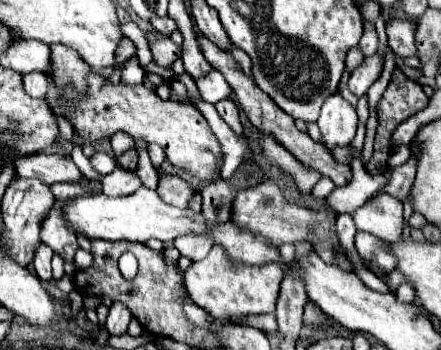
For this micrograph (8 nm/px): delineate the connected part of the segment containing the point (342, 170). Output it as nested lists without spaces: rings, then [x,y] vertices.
[[[198,36],[198,44],[202,48],[202,54],[206,56],[206,60],[210,62],[210,66],[214,70],[218,70],[226,82],[230,84],[230,88],[234,90],[236,94],[236,100],[238,104],[242,106],[242,110],[246,112],[248,120],[264,134],[272,134],[278,138],[278,142],[288,150],[292,152],[306,168],[312,168],[312,170],[318,170],[322,176],[328,176],[336,186],[346,186],[350,180],[352,180],[352,170],[348,164],[340,164],[332,158],[332,154],[320,144],[320,142],[314,142],[306,132],[300,132],[296,126],[294,126],[294,118],[290,118],[284,110],[278,110],[278,106],[274,106],[274,102],[270,102],[270,96],[268,94],[262,94],[262,90],[258,90],[258,86],[254,84],[254,80],[250,82],[250,78],[240,70],[238,62],[234,62],[234,58],[224,52],[224,50],[218,50],[218,46],[214,46],[206,36]]]

